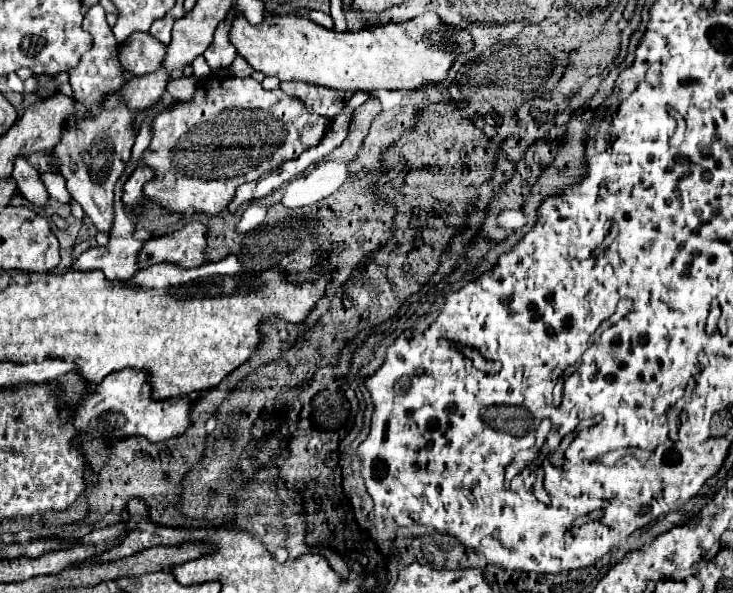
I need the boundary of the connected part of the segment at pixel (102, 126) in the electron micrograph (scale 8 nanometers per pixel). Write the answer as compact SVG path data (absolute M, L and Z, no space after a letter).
M119 105L113 111L101 111L95 119L69 123L61 143L53 149L53 155L61 161L61 175L67 181L69 193L91 217L95 227L105 233L109 233L113 225L113 185L131 157L131 147L135 141L131 133L133 117L133 113Z

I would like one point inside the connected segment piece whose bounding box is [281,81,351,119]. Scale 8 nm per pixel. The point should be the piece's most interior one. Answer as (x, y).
(327, 102)

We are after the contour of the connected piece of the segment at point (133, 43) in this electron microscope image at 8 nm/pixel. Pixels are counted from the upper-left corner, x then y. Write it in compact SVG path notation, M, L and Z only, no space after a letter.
M133 33L119 49L119 61L131 75L145 75L161 67L165 45L149 33Z

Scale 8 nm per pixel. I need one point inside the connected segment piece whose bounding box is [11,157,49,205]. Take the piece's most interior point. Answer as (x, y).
(27, 177)

